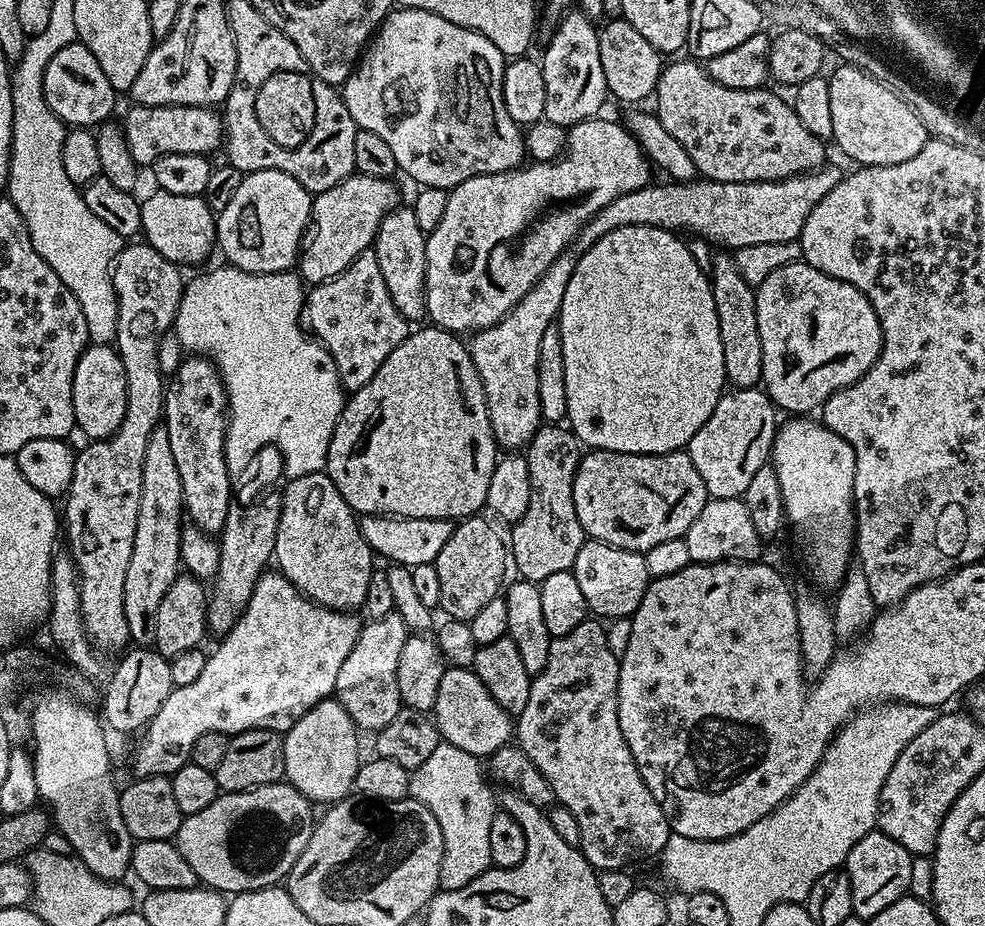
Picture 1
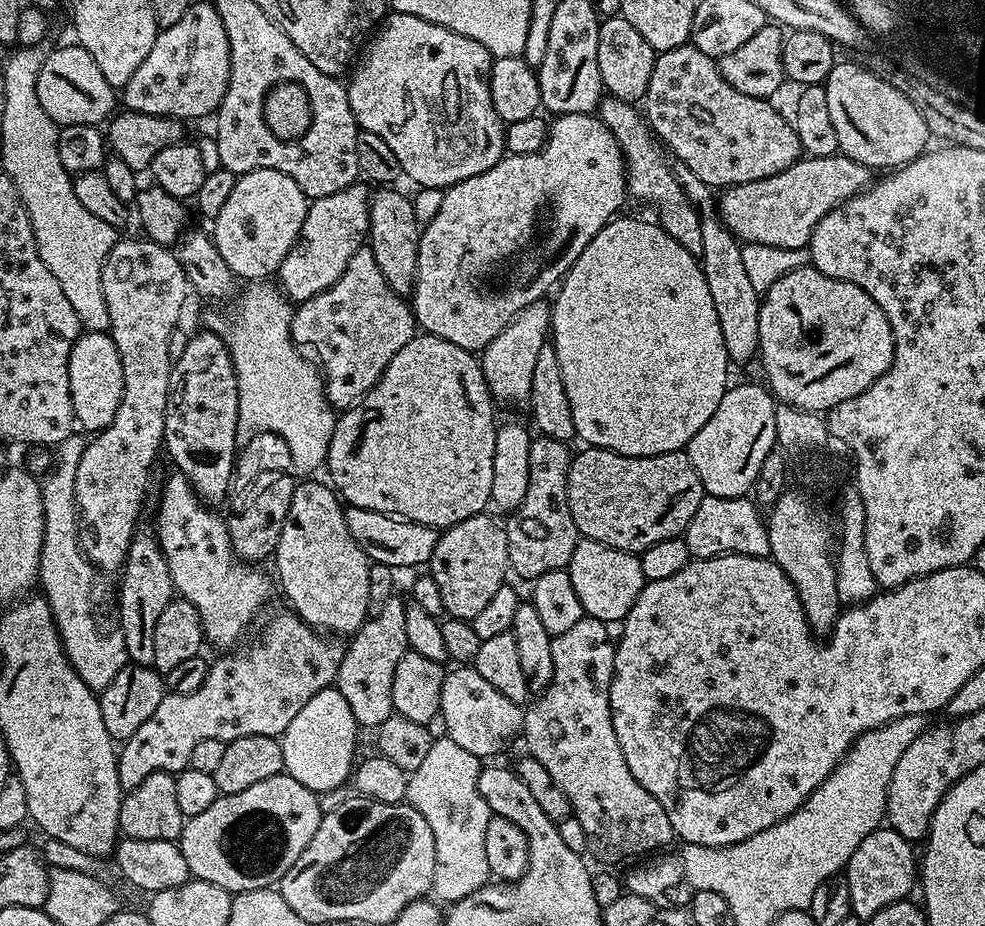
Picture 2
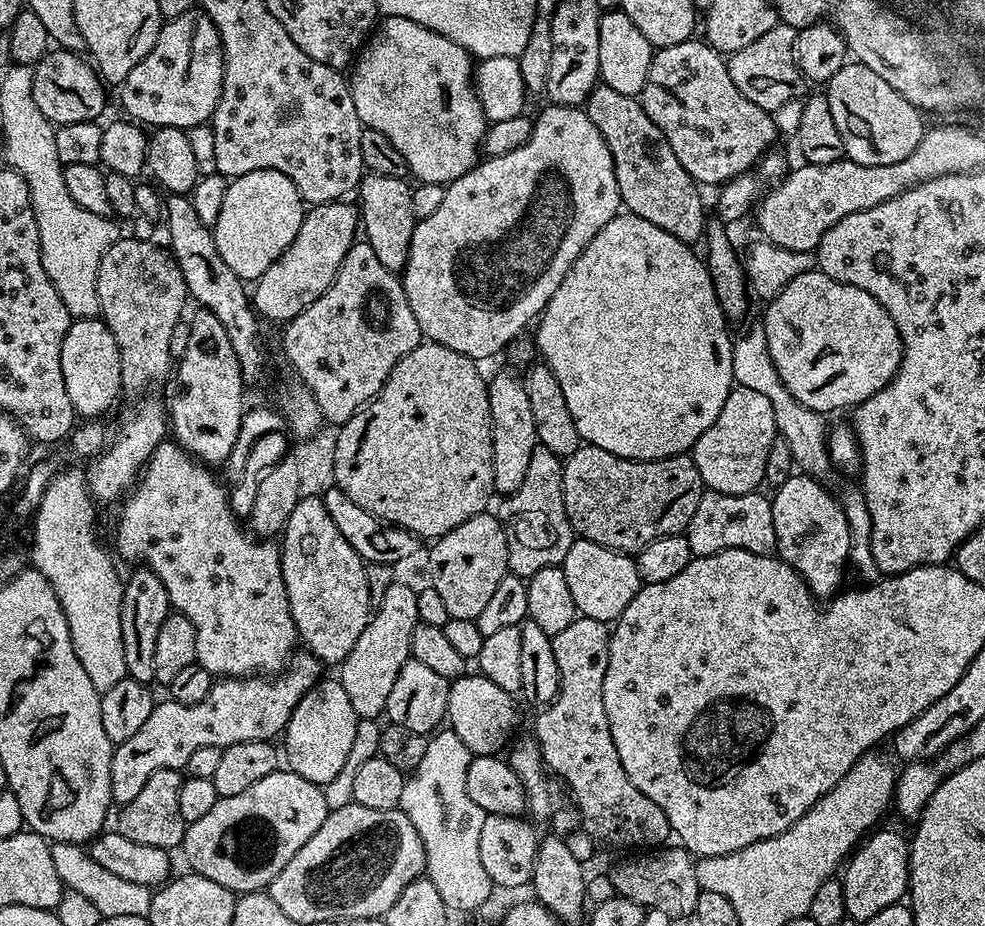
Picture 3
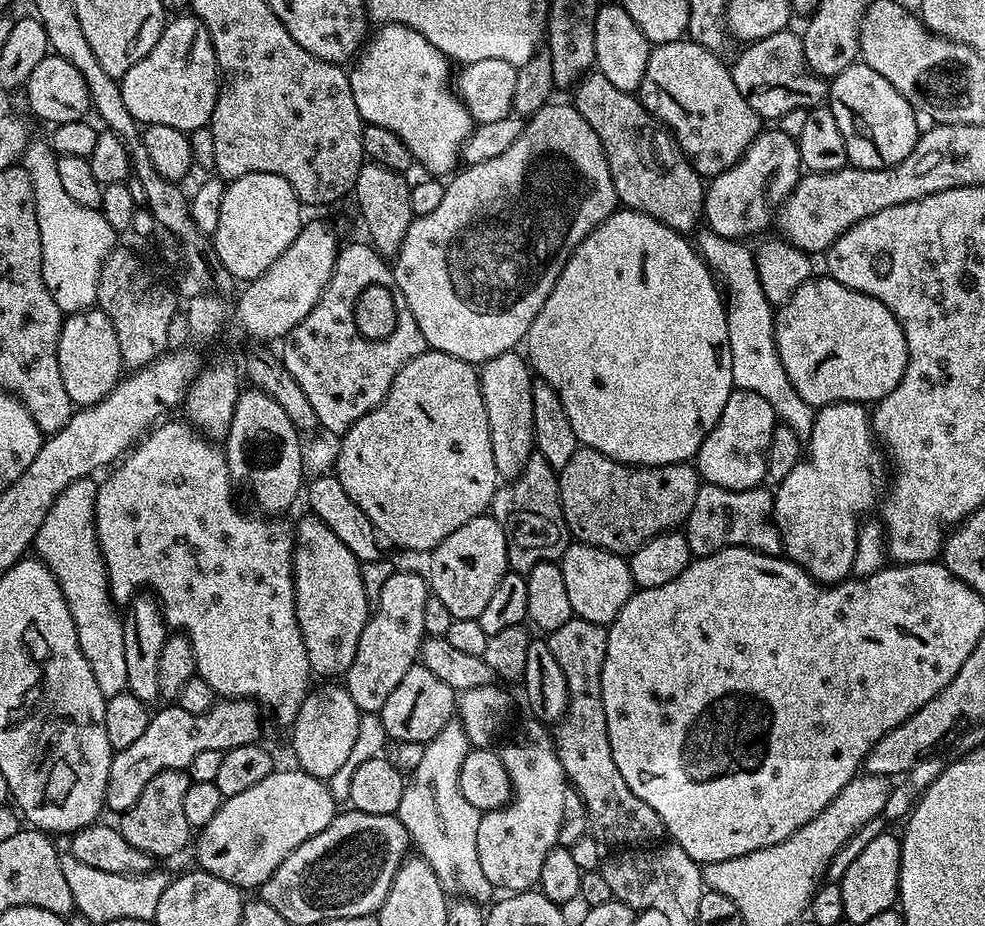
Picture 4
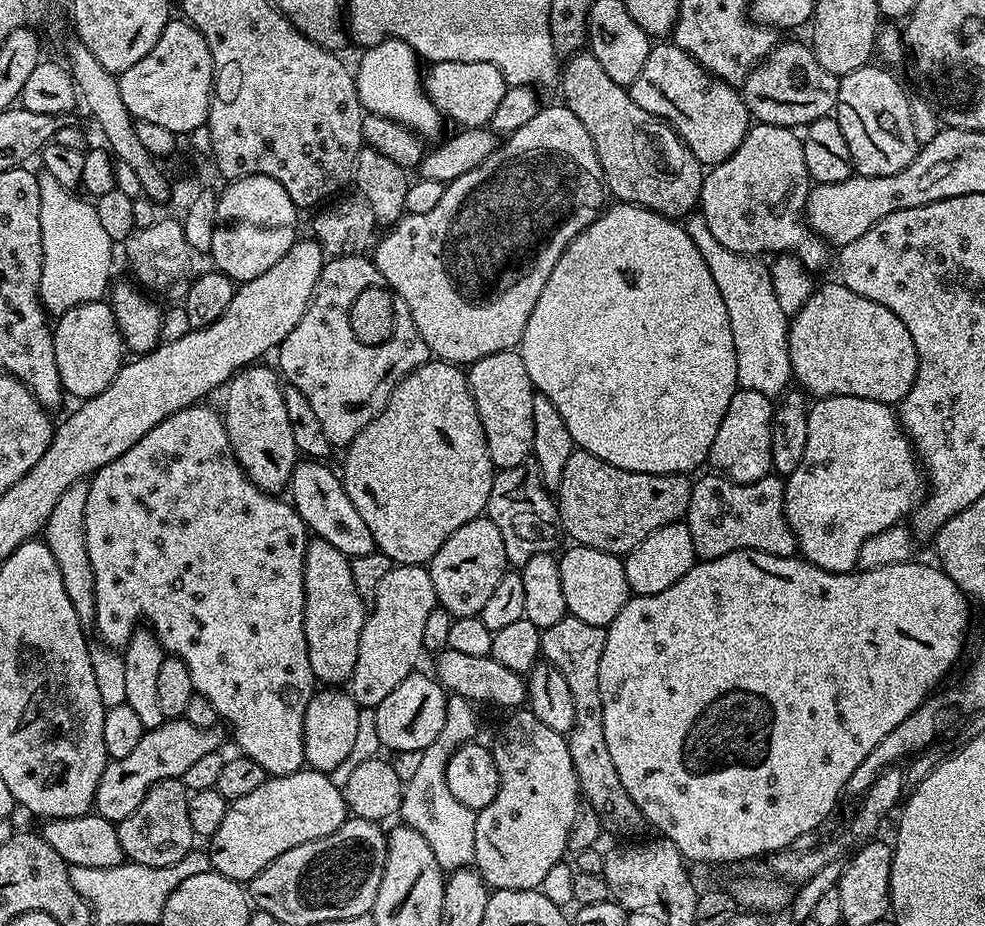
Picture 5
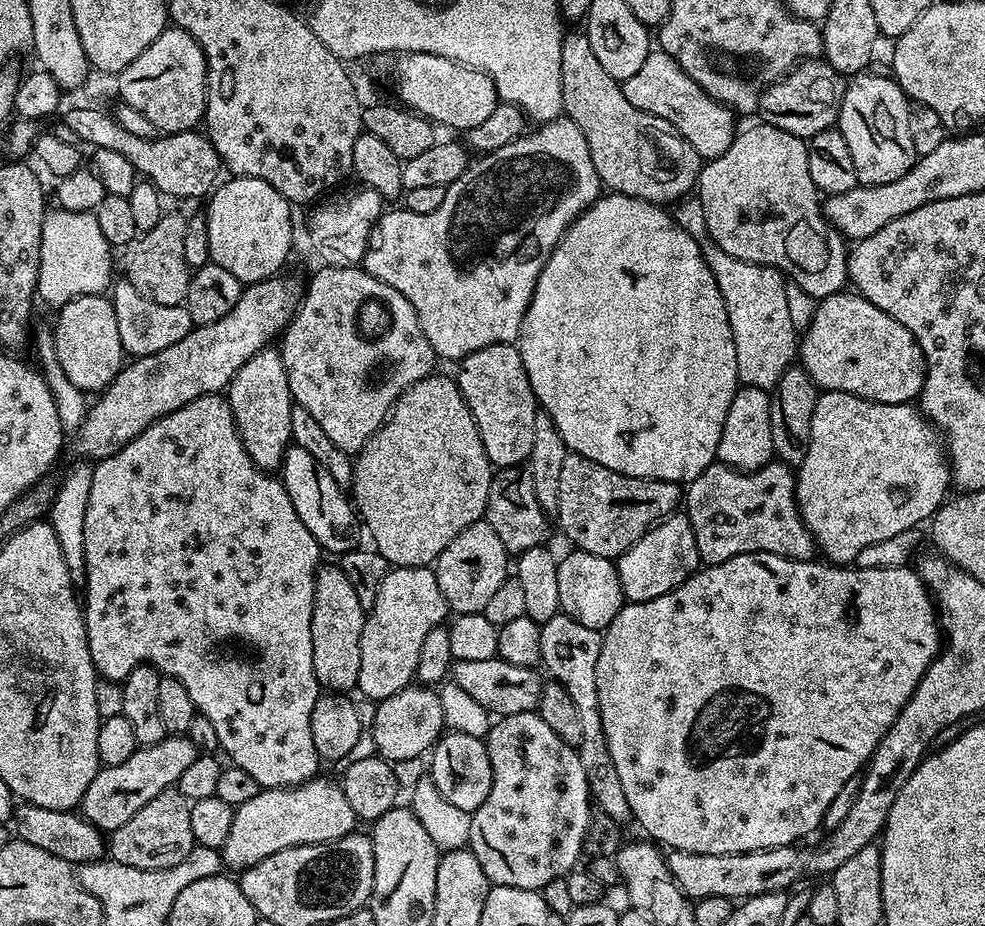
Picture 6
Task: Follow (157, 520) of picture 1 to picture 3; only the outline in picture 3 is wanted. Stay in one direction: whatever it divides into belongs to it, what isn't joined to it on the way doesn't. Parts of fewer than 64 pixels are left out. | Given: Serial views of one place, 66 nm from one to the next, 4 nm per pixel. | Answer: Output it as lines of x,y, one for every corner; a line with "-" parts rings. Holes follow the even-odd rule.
140,566
135,569
137,572
132,577
125,579
124,597
121,606
122,645
126,656
126,672
131,679
151,685
156,679
154,674
154,642
158,639
158,630
162,630
162,622
170,615
170,605
166,586
162,586
162,578
154,574
150,569

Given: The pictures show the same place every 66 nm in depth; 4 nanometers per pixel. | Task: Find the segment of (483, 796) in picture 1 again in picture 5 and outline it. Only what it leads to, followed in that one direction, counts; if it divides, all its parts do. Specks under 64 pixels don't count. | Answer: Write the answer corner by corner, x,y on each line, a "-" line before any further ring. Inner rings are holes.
449,695
446,702
446,722
442,722
442,731
438,738
426,746
422,754
422,762
415,772
414,778
404,785
404,797
400,803
399,819
407,827
416,828
422,838
426,838
430,850
434,850
434,858
438,858
438,866
445,870
469,867
475,861
474,826
476,812
470,806
462,806
454,794
450,794
450,786
446,786
446,766
454,754
454,750
463,744
475,741
476,712
471,700
461,696

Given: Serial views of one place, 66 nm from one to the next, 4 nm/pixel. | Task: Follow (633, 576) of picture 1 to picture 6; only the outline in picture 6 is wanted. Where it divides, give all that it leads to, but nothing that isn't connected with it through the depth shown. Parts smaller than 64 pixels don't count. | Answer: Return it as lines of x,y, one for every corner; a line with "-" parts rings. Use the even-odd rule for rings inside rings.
571,550
558,560
558,602
563,615
582,622
582,626
606,629
624,607
624,591
615,563
598,554

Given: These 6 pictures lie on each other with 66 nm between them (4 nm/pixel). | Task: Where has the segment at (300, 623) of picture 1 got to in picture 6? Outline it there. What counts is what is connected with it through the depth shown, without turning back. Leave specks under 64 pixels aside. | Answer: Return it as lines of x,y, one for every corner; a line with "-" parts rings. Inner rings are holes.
169,734
162,742
137,747
136,752
122,762
122,766
101,767
81,798
78,812
102,833
111,834
118,830
118,826
130,822
130,818
134,818
134,814
150,802
150,798
158,798
162,790
179,785
183,772
189,768
190,762
196,760
197,755
196,744
184,734

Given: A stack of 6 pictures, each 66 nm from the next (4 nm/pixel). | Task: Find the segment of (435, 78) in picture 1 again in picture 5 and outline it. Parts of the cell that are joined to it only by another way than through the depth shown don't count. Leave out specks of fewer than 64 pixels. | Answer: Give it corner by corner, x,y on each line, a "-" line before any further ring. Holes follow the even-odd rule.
383,40
365,47
363,52
364,57
361,58
360,65
355,65
354,75
360,105
365,113
390,118
406,126
425,141
432,142
431,140
443,130
446,120
440,115
434,102
430,102
424,90
422,68
420,72
421,61
416,51
401,40

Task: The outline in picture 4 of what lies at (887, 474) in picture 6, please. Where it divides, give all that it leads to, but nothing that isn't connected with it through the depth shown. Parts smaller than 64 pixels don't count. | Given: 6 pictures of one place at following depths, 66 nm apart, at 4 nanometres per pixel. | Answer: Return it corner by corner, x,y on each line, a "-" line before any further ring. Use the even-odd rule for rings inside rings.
827,404
817,411
812,433
806,438
806,458
775,485
772,521
780,532
783,555
819,584
841,584
852,576
858,530
862,517
868,514
863,512
877,507
876,472
882,471
884,464
886,468
885,457
878,451
878,441
872,431
869,409
862,404

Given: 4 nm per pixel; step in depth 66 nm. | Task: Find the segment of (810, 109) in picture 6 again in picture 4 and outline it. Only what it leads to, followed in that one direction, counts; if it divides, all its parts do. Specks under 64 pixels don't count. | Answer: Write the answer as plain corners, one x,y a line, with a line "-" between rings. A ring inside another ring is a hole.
785,30
770,34
770,38
753,40
745,48
748,49
737,58
736,64
731,65
734,86
738,86
738,94
742,94
765,121
818,108
827,101
829,81
808,71
804,41
797,33
795,36
792,30

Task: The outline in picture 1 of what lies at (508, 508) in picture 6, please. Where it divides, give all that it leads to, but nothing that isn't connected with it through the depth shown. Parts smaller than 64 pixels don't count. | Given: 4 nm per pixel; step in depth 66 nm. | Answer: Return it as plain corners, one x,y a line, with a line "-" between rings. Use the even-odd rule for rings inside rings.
544,422
527,444
526,455
530,466
530,506
526,506
526,514
511,525
510,560
523,579
539,582
550,578
550,574
569,571
586,539
574,510
572,493
582,445
571,427

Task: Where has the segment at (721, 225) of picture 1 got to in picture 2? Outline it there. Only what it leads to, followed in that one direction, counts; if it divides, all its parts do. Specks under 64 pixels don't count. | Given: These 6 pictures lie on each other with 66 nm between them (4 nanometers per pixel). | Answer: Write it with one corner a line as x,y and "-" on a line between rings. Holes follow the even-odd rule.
843,154
808,156
770,178
733,184
718,196
718,215
744,244
807,248
814,226
840,204
845,204
873,183
873,169

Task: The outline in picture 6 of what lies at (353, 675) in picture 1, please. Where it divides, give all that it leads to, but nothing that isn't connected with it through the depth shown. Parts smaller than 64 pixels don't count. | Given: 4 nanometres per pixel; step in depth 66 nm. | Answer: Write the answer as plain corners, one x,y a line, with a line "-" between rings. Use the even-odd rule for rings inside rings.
389,567
362,626
362,663
358,666
356,683
358,692
371,702
379,702
409,687
416,675
422,642
426,642
432,630
441,627
449,616
448,603
446,598
442,598
442,590
438,590
438,578
431,567

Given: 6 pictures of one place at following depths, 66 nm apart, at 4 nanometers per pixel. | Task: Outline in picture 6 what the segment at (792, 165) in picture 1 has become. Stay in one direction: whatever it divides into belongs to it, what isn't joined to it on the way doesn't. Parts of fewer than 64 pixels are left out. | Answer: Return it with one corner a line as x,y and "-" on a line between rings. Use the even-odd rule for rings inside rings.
659,50
649,51
646,62
642,62
642,67
631,78
622,81
622,87
630,106
638,106
638,110
646,110
671,124
674,131
690,142
690,146
694,146
705,161
726,154
732,139
738,134
737,117
732,109
710,98
710,94
706,94
706,90
702,90
694,78
685,74
670,54

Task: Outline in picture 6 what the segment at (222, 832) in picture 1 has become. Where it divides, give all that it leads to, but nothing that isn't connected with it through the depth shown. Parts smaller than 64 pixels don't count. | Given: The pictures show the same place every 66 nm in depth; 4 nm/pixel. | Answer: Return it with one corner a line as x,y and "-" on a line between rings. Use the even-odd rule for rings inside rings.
313,778
305,784
298,784
290,788
266,788
250,802
235,805
234,822
230,822
230,834
226,838
222,849
223,863
228,868
243,870
262,862
262,858
270,858
270,854
278,854
278,850
286,850
303,844
329,844
343,836
349,836
357,831
358,821
354,810
350,810
350,802
346,802
346,794
340,789
334,779
320,780

